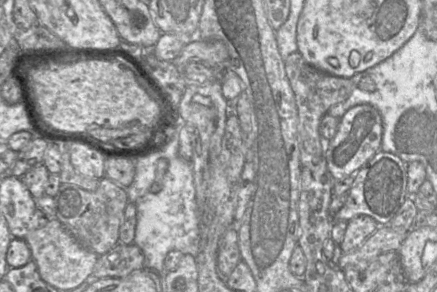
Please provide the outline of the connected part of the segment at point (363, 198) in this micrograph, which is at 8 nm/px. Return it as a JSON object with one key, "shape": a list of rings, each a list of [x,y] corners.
{"shape":[[[379,150],[353,176],[354,180],[348,191],[348,196],[342,208],[333,216],[333,221],[346,221],[359,215],[368,215],[380,225],[388,225],[397,214],[401,205],[408,197],[407,168],[397,155]]]}

